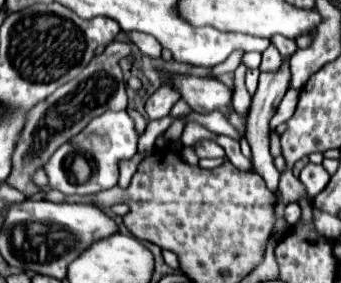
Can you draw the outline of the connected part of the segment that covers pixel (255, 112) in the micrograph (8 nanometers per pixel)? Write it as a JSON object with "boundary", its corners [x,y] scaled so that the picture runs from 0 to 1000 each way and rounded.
{"boundary":[[[806,124],[795,145],[818,166],[818,187],[824,187],[824,201],[830,201],[830,223],[824,223],[818,251],[806,251],[806,258],[765,258],[765,272],[760,272],[760,307],[754,307],[748,336],[742,336],[742,371],[736,371],[736,399],[730,399],[730,420],[724,420],[724,498],[730,498],[736,534],[742,534],[736,576],[742,576],[748,604],[777,633],[783,661],[789,661],[795,675],[806,675],[812,654],[818,654],[824,611],[818,611],[818,604],[806,597],[806,583],[801,583],[801,555],[795,555],[795,541],[789,541],[789,477],[777,477],[777,463],[789,463],[789,420],[801,413],[806,378],[818,371],[818,357],[830,350],[830,336],[836,336],[836,322],[842,322],[842,307],[848,307],[853,251],[848,251],[848,216],[842,216],[842,208],[871,180],[871,159],[865,159],[859,138],[836,138],[836,131],[824,131],[824,124]]]}

